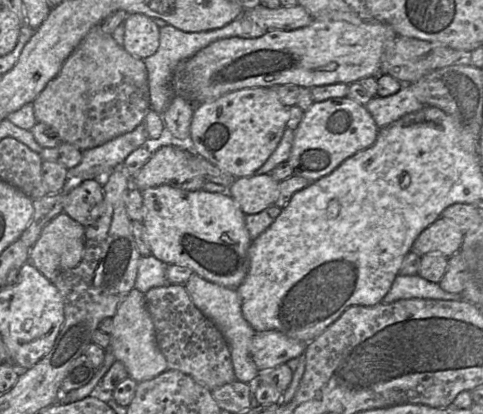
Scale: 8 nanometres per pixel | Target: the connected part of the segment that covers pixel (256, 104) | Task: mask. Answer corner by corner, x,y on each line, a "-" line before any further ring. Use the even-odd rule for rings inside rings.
245,88
213,101
196,104
191,122
190,146
196,153
236,178
249,177
277,148
287,127
290,110
272,88

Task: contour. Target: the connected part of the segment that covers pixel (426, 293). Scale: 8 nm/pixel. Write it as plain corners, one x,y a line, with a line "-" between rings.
398,274
381,302
383,304
390,304
397,300
412,298
462,300
460,299
460,294
446,292
439,286
439,283
430,282
418,274

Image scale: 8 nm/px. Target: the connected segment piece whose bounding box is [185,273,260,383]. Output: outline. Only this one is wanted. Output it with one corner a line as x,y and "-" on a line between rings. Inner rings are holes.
193,273
185,283
186,289
194,305
220,330
226,339
231,352
235,378
244,383
250,383
260,374
251,357
251,342
256,334
242,314
241,298
235,288
228,288
205,280

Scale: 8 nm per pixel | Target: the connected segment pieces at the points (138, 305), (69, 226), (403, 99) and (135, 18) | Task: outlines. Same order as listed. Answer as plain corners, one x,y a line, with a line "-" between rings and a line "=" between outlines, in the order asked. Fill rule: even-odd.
133,288
119,305
113,317
108,348
116,360
122,362
129,377
136,382
150,380
168,370
167,360
158,347
155,328
146,306
145,294
=
61,212
42,230
31,247
29,261
54,283
60,272
72,269
81,262
85,229
67,213
=
403,84
395,94
386,97
373,97
365,107
374,118
377,127
383,128
402,116
418,111
425,105
413,93
411,84
=
128,14
124,23
122,47
131,55
145,59
153,55
160,41
160,27
144,14

